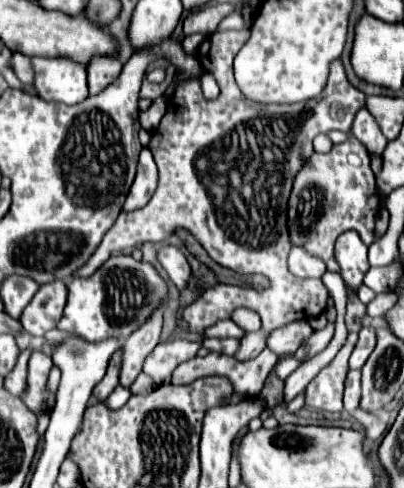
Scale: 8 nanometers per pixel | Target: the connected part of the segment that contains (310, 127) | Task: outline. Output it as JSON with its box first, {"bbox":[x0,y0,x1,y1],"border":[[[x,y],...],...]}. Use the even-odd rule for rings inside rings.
{"bbox":[77,29,365,337],"border":[[[249,29],[241,31],[215,31],[211,33],[201,47],[197,49],[197,55],[206,71],[211,71],[221,87],[221,93],[217,99],[205,99],[201,93],[199,83],[179,83],[173,97],[167,101],[167,113],[163,115],[159,127],[151,133],[149,149],[155,157],[155,163],[159,167],[159,187],[151,201],[137,209],[137,211],[121,211],[115,225],[109,229],[109,233],[103,237],[97,251],[91,255],[91,259],[77,271],[81,277],[93,275],[111,255],[129,251],[131,247],[137,247],[145,241],[161,243],[169,239],[177,229],[189,231],[209,253],[213,261],[219,265],[233,269],[237,273],[261,273],[269,277],[271,287],[265,291],[255,291],[241,285],[215,285],[209,287],[193,305],[183,309],[183,319],[189,323],[189,333],[195,337],[203,337],[203,329],[209,325],[215,325],[221,319],[229,319],[233,309],[237,307],[249,307],[255,309],[263,321],[271,321],[271,331],[295,321],[295,315],[299,317],[319,317],[327,307],[327,287],[321,279],[301,279],[293,277],[287,269],[287,255],[293,245],[289,245],[289,227],[285,209],[289,203],[289,193],[293,187],[293,177],[297,175],[297,169],[313,155],[313,139],[319,133],[329,133],[333,129],[337,131],[349,131],[353,123],[353,115],[365,105],[365,93],[355,89],[343,71],[341,59],[333,61],[329,65],[329,81],[325,89],[321,91],[321,97],[313,101],[305,101],[301,105],[263,105],[253,103],[245,99],[233,79],[233,59],[239,53],[239,49],[247,43]]]}

